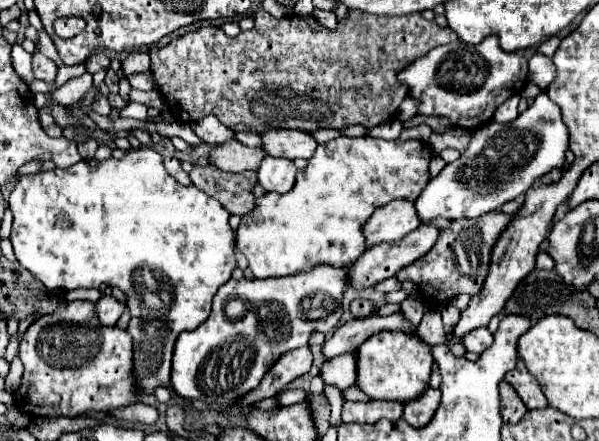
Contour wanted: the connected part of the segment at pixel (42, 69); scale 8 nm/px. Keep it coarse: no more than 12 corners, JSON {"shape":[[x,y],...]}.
{"shape":[[34,53],[34,77],[54,83],[56,63],[40,53]]}

